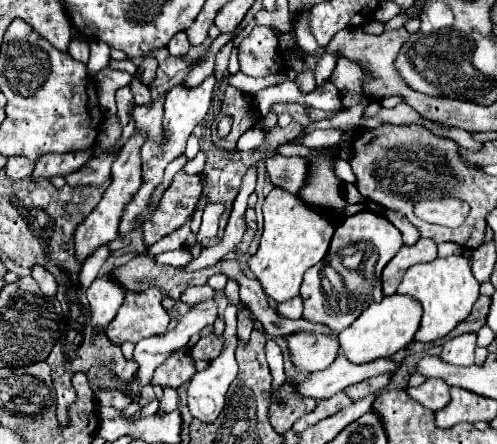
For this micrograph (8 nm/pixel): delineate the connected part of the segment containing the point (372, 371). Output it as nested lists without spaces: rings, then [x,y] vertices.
[[[340,354],[332,366],[310,374],[310,378],[306,378],[304,382],[298,382],[296,392],[302,398],[324,400],[324,398],[334,396],[336,392],[342,392],[344,388],[348,388],[352,384],[358,384],[358,382],[378,376],[378,374],[396,372],[398,368],[400,368],[400,364],[396,364],[390,358],[382,358],[382,360],[368,362],[368,364],[352,364],[346,360],[346,356]]]

